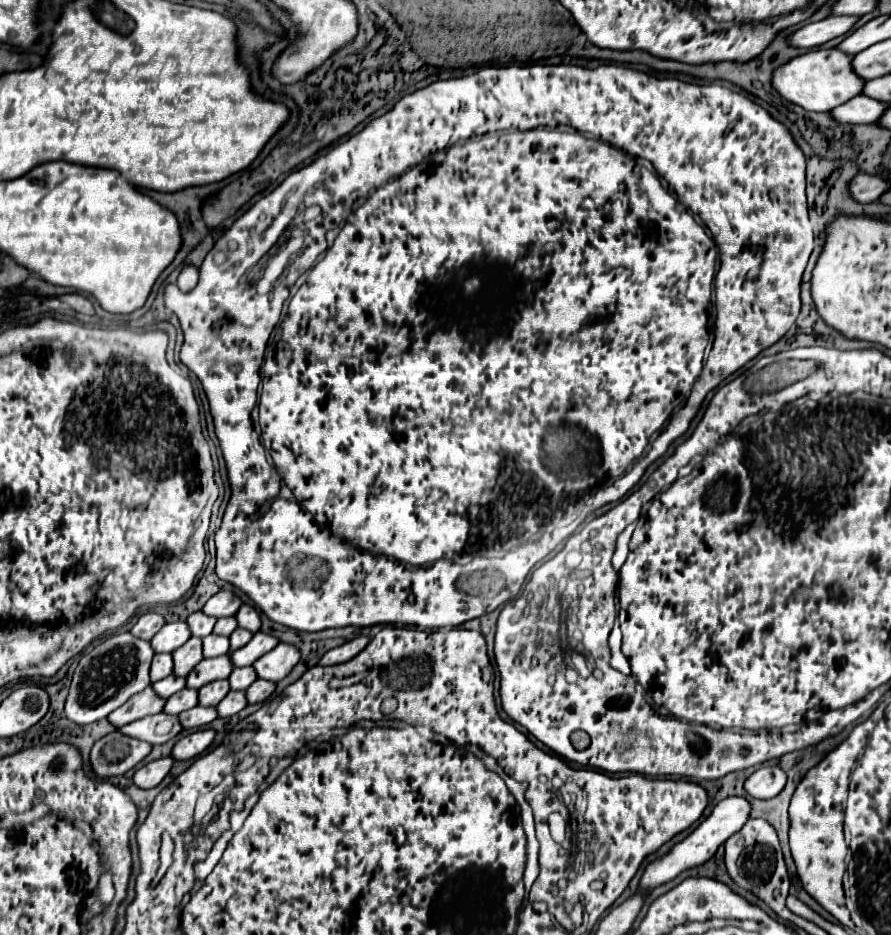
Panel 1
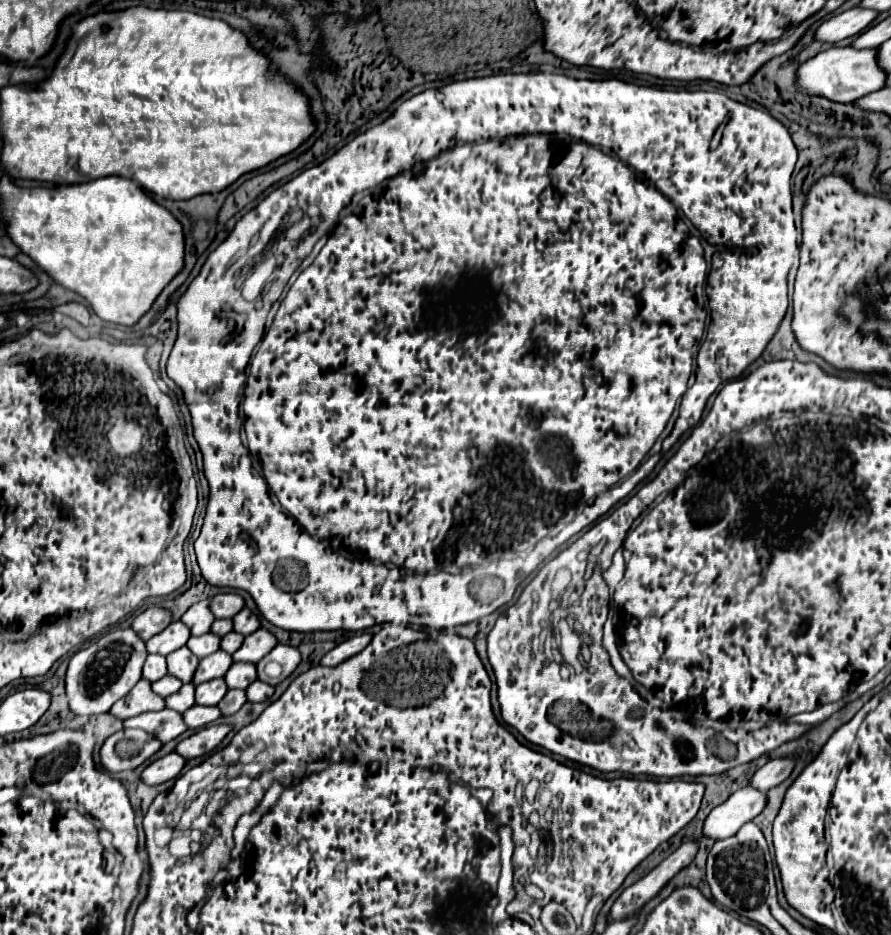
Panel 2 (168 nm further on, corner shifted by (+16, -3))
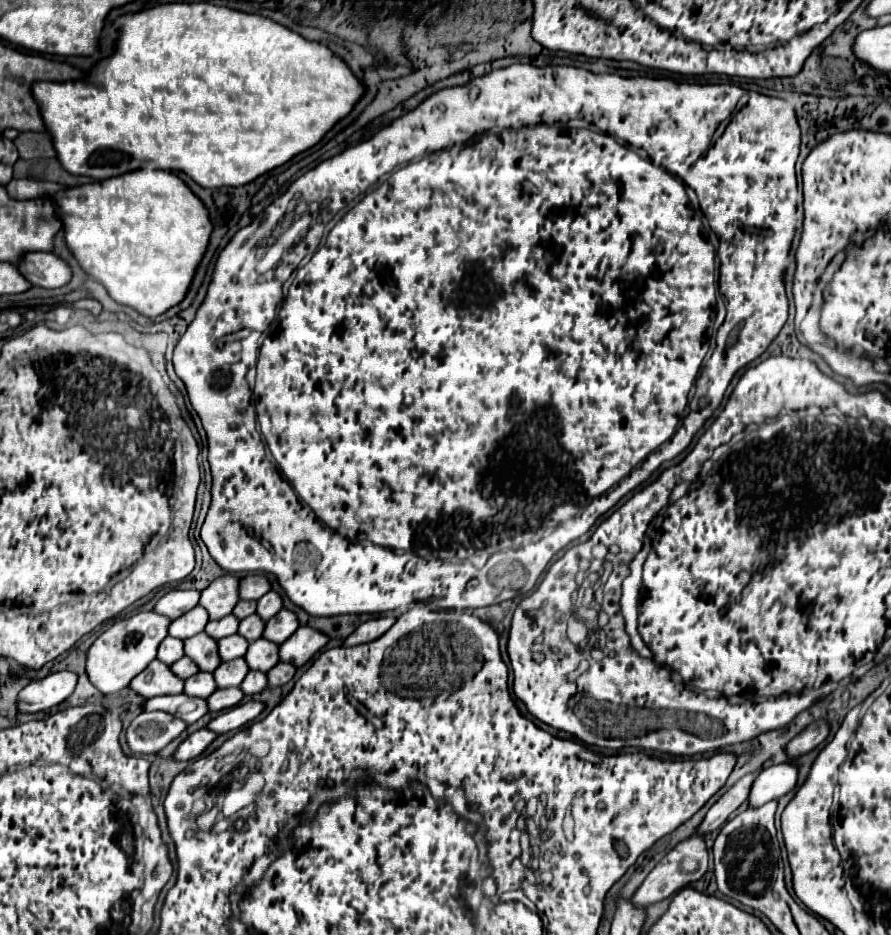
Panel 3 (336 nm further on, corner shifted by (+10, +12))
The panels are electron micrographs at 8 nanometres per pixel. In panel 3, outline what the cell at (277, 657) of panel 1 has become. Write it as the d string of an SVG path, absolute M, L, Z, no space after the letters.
M300 626L286 642L278 646L278 654L282 662L290 662L294 666L306 664L324 644L328 642L328 636L322 632L310 628L310 626Z

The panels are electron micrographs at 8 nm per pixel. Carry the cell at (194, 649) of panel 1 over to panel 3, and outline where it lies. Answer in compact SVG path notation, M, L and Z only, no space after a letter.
M204 632L184 640L184 654L190 660L194 660L198 664L198 668L204 672L214 672L214 668L218 668L218 664L220 664L216 642L214 642L214 638L210 638Z

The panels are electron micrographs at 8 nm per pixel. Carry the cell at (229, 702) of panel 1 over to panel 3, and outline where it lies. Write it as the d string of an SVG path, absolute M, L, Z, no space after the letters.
M250 670L244 678L244 682L240 684L240 690L246 694L246 696L252 696L252 694L260 694L262 690L266 688L266 676L264 672L254 672Z

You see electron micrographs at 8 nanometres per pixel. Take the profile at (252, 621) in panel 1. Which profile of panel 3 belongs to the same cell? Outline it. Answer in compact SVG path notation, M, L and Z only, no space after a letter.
M268 592L264 594L258 602L256 602L256 614L266 622L270 620L270 616L274 616L278 610L282 608L282 600L276 592Z

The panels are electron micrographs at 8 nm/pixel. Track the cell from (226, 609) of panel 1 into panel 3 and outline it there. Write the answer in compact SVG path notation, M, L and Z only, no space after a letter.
M258 574L240 578L240 584L238 584L238 596L240 596L240 600L258 600L268 590L270 590L268 580L264 576L258 576Z

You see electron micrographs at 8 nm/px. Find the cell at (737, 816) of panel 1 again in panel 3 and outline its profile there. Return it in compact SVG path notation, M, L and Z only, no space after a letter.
M790 762L760 770L758 776L754 778L750 796L746 800L748 808L758 808L770 800L778 800L796 786L796 778L798 778L798 770Z

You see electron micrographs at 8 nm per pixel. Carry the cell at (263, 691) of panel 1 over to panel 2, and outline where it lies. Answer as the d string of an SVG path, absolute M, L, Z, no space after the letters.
M254 681L254 683L246 689L246 693L248 693L248 701L260 703L260 701L264 701L264 699L268 699L268 697L274 695L274 687L268 685L268 683L264 683L264 681Z

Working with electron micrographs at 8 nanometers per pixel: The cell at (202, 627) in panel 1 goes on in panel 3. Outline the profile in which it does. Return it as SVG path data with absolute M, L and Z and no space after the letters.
M226 574L216 578L208 588L200 592L200 606L206 608L210 620L220 620L232 612L238 602L238 578Z

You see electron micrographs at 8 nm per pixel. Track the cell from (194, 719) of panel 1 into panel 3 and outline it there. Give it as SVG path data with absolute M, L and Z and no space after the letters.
M222 688L212 692L206 702L208 702L208 710L210 712L222 712L228 708L234 708L236 704L240 704L240 700L244 698L240 688Z

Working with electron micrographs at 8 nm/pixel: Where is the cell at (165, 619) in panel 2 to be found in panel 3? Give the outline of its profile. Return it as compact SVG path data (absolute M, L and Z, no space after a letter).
M170 590L156 602L154 612L174 620L188 612L190 608L194 608L198 604L198 596L200 596L198 590Z

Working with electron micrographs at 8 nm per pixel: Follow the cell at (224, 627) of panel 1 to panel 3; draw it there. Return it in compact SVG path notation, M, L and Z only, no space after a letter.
M240 600L240 602L234 606L232 614L234 614L238 620L242 620L242 618L254 614L254 604L256 604L256 602L242 602L242 600Z

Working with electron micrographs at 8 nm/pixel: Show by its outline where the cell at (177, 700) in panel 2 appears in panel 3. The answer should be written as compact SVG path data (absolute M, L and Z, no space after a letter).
M196 672L194 676L184 680L184 694L188 694L188 696L206 698L214 690L216 690L216 684L214 684L214 678L210 672Z

